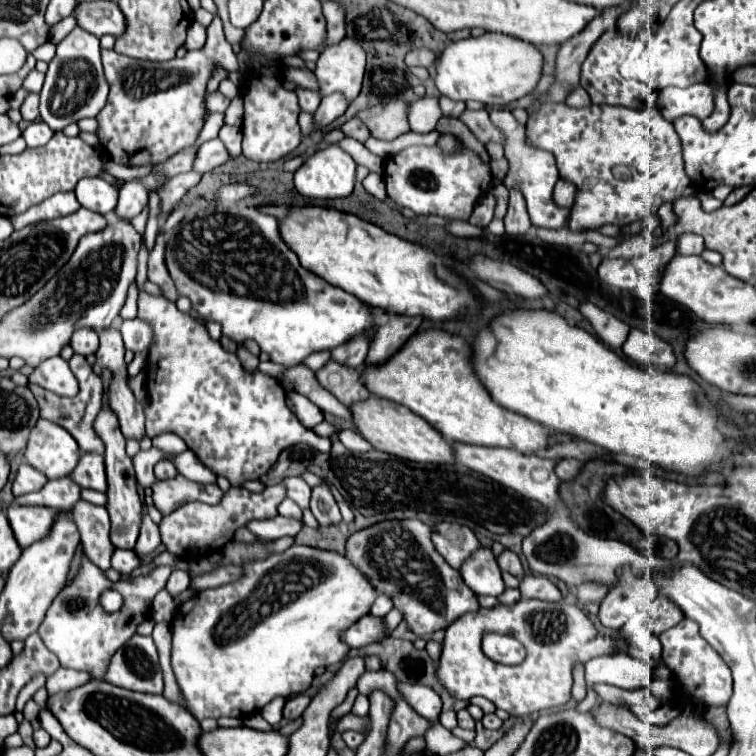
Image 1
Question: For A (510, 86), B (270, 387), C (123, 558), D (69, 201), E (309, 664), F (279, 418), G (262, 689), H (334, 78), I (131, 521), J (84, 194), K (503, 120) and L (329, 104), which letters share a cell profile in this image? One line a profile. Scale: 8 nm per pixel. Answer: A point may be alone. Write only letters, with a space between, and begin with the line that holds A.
A
B F
C
D
E G
H
I
J
K
L

